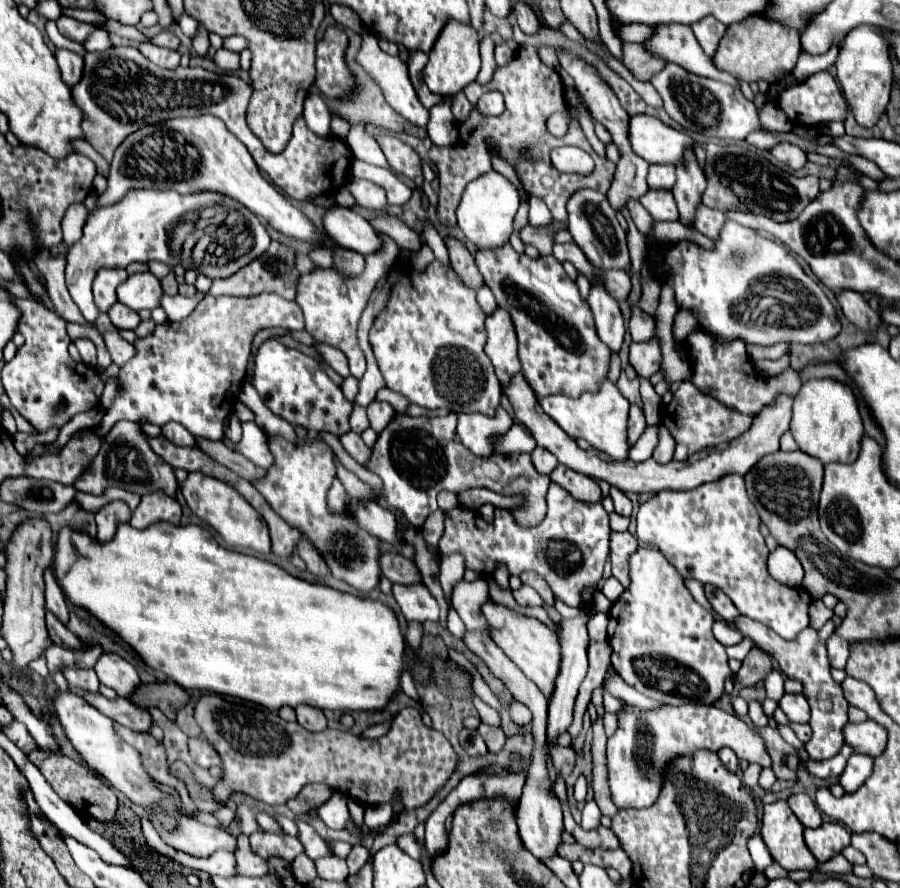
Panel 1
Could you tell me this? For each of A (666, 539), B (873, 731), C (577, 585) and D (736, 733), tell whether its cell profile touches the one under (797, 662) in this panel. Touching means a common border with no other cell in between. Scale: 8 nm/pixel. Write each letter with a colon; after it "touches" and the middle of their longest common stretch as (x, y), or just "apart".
A: touches (772, 629)
B: touches (843, 732)
C: apart
D: apart

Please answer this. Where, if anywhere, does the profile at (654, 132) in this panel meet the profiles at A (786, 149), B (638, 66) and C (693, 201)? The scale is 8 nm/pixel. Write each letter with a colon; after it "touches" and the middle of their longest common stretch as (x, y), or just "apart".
A: apart
B: apart
C: touches (685, 159)

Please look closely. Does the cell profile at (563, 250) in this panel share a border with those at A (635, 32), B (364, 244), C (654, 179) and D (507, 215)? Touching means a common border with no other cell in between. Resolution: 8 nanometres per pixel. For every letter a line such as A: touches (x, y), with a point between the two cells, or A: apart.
A: apart
B: apart
C: apart
D: apart

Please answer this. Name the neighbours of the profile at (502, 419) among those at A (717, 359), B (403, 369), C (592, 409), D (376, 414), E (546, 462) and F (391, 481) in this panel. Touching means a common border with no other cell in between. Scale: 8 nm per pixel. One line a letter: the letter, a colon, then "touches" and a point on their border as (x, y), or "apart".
A: apart
B: touches (479, 413)
C: apart
D: apart
E: apart
F: touches (472, 452)

